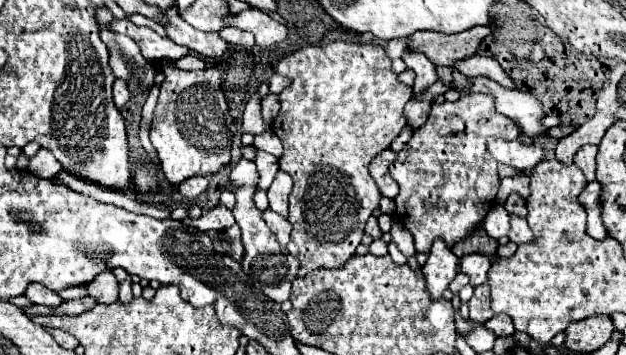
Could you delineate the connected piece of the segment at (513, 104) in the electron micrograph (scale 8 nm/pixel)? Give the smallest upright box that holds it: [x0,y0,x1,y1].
[452,68,546,136]

